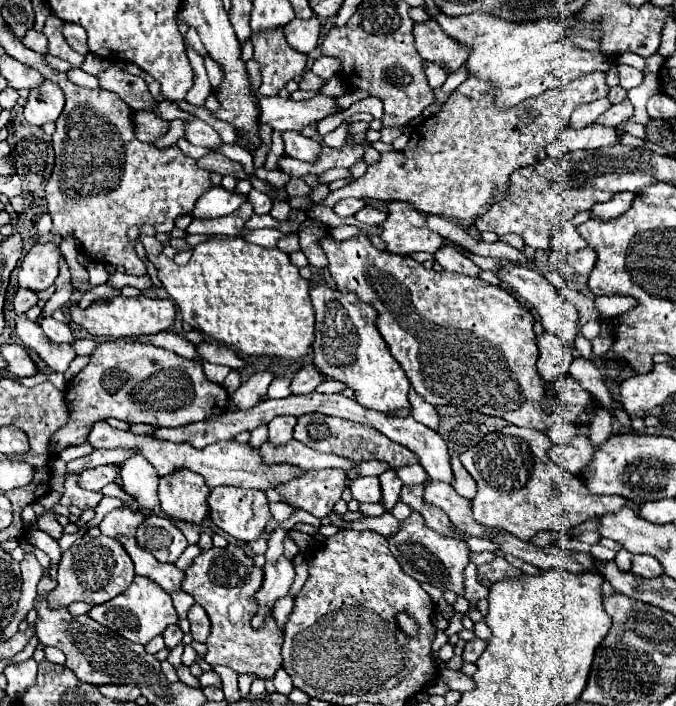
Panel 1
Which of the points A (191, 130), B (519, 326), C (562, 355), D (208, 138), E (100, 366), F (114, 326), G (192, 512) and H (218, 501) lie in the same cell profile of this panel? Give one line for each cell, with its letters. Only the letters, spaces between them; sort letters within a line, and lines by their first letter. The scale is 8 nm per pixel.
A D
B
C
E
F
G
H

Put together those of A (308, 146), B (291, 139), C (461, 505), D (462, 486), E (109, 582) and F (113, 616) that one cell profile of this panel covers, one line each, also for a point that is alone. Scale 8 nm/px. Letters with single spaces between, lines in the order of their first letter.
A B
C
D
E
F

